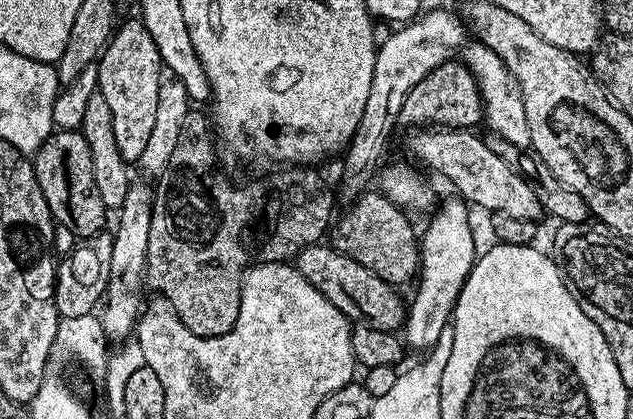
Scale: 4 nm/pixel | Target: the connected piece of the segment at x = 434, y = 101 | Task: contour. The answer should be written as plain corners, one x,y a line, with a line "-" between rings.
447,61
440,64
428,77
423,77
408,92
400,109
399,124
404,128
422,129
427,125
445,125
450,129
470,129
474,122
483,118
482,94
476,85
476,77
466,68
465,62

